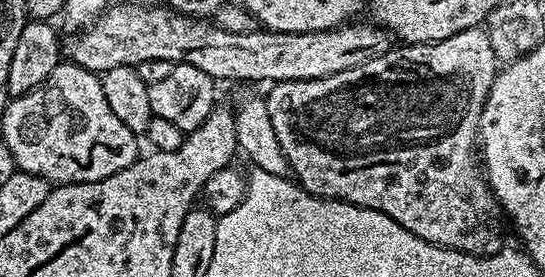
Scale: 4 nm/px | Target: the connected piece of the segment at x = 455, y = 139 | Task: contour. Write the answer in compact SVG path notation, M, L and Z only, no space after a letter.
M478 26L434 44L390 47L383 55L339 74L274 83L265 105L296 183L310 194L379 210L432 244L490 256L507 244L506 217L479 163L481 115L498 71L491 38Z

